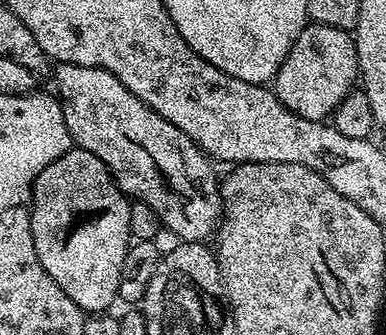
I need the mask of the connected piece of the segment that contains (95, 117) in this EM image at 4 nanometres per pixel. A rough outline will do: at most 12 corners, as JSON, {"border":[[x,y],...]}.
{"border":[[57,62],[73,144],[181,242],[221,220],[202,149],[103,68]]}

